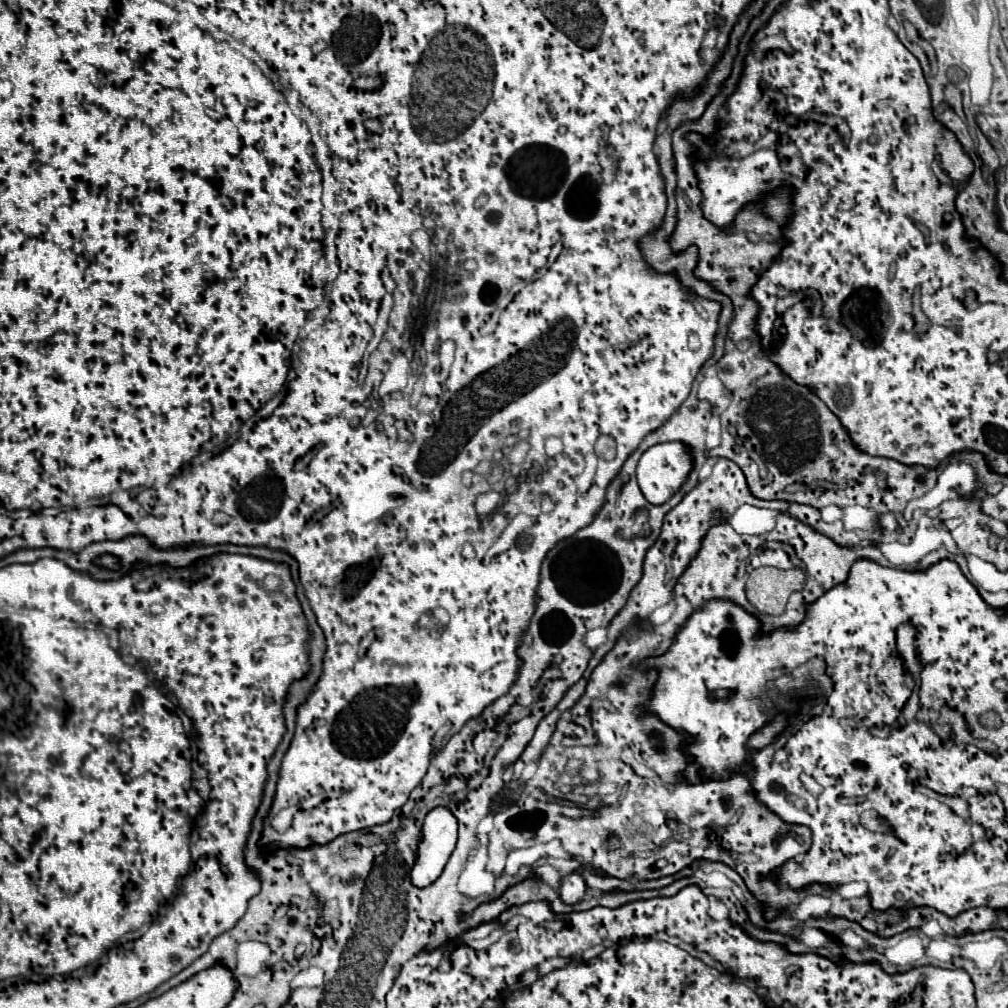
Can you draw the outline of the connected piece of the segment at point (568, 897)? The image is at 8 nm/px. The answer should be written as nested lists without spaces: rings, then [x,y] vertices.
[[[574,871],[560,885],[561,900],[568,905],[580,901],[586,893],[586,882],[578,871]]]

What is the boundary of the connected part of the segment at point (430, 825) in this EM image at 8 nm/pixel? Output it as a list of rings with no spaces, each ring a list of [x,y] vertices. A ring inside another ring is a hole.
[[[435,807],[427,813],[411,869],[411,883],[415,887],[427,887],[441,875],[455,849],[457,837],[458,822],[447,807]]]

